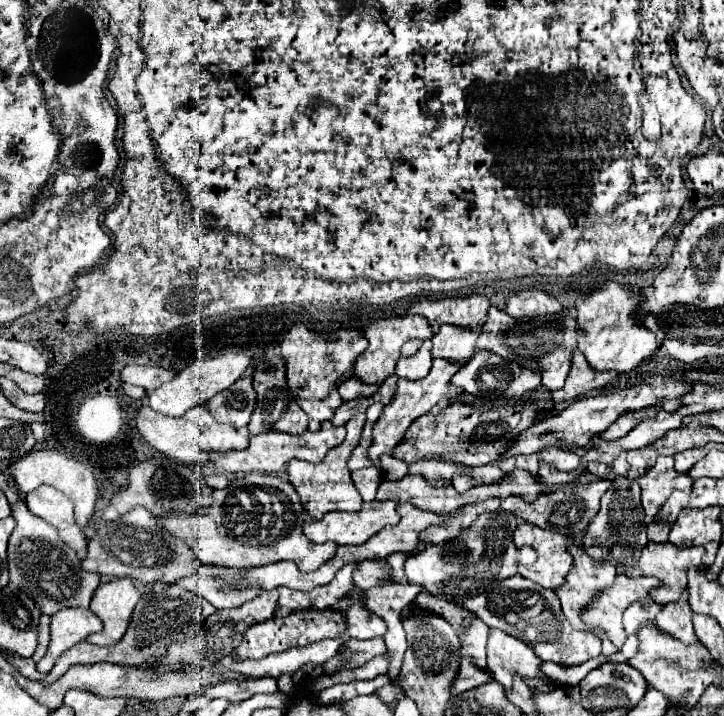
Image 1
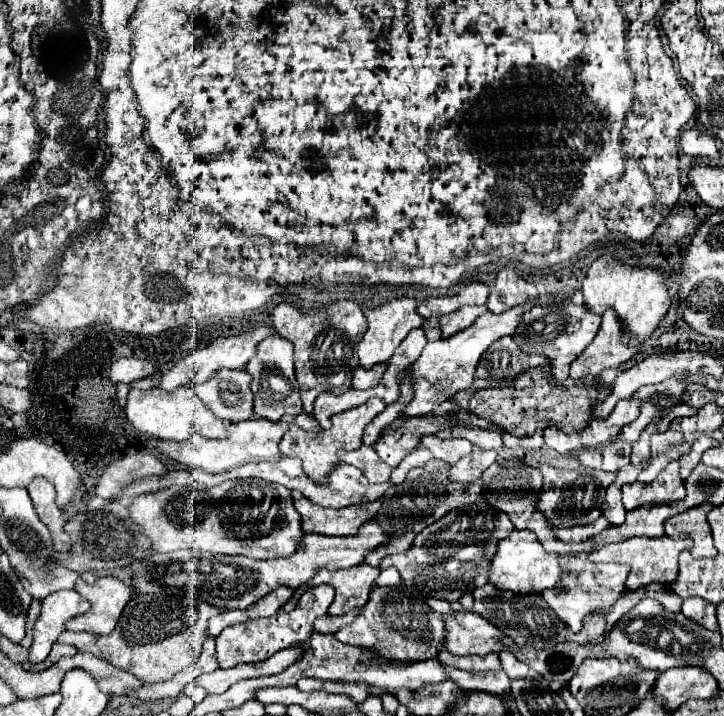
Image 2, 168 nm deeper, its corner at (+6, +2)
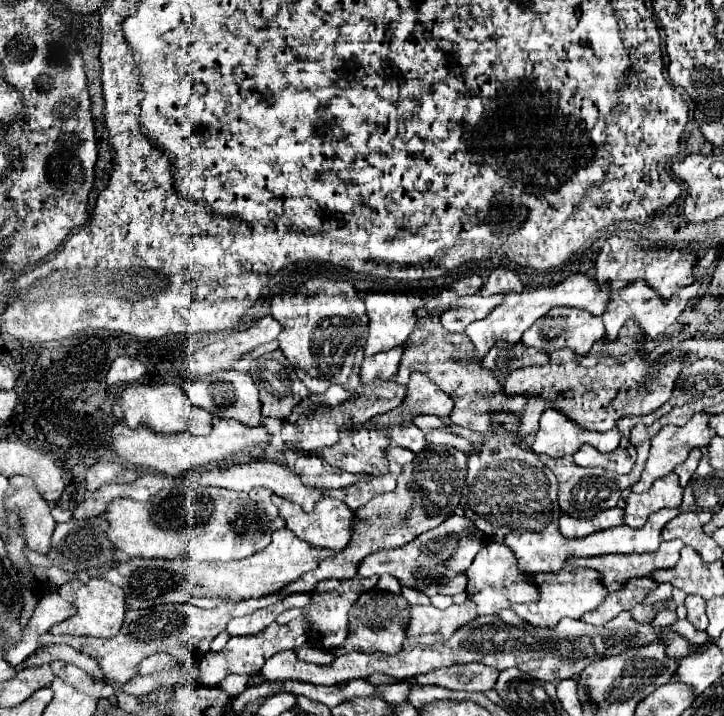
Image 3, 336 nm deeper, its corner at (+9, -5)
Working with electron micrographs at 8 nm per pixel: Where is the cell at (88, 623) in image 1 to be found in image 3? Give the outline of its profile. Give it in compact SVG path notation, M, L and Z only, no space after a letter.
M57 592L45 594L39 600L29 624L23 628L21 642L17 646L11 646L11 644L5 646L5 660L11 666L19 666L27 656L31 656L39 648L41 634L49 632L51 626L71 618L73 614L75 614L75 606L69 604L67 600L63 600Z

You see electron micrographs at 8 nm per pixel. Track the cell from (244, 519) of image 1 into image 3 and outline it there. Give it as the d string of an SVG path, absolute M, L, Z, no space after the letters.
M169 488L151 496L147 502L131 498L117 498L109 504L105 518L109 522L109 538L129 558L183 558L189 556L197 561L229 561L249 558L261 552L271 534L285 526L271 502L271 490L251 492L197 492L193 488Z

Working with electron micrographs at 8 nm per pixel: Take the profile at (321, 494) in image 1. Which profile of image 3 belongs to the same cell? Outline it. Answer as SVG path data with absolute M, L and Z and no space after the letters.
M391 380L389 382L375 382L371 386L365 386L365 390L357 398L353 398L353 400L349 400L349 402L337 406L337 408L321 408L315 414L301 416L295 426L285 422L283 430L281 430L281 440L289 450L297 450L297 452L305 452L305 454L317 452L325 446L333 446L339 440L339 430L367 424L375 414L385 414L385 412L393 410L395 406L399 406L399 402L403 402L405 390L407 390L405 386L399 386Z

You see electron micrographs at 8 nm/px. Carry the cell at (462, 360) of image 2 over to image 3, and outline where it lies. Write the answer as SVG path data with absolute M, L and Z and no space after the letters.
M573 274L567 280L563 280L557 286L551 288L533 288L527 290L523 294L507 294L507 298L483 320L473 322L465 328L465 336L469 336L469 340L473 342L475 350L467 356L459 356L457 362L461 364L469 364L469 362L481 362L485 358L485 354L495 346L497 340L505 340L509 344L517 344L521 340L521 334L541 316L545 316L551 308L561 308L561 306L569 306L569 308L581 308L587 310L595 316L603 314L603 306L607 306L607 298L611 294L607 294L607 290L599 290L599 286L595 286L595 282L591 282L591 278L583 276L583 274Z

